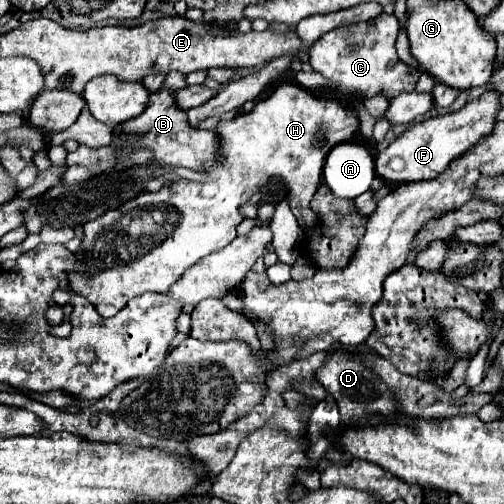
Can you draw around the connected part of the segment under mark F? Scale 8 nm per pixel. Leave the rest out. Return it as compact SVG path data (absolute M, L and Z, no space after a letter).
M483 92L477 100L467 102L461 110L429 118L425 122L409 126L401 136L397 136L385 150L375 156L375 170L379 178L393 186L431 180L441 174L447 164L469 150L479 138L489 136L495 126L495 114L499 112L499 92Z

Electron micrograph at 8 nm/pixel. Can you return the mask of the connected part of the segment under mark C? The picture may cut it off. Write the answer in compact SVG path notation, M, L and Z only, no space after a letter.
M381 14L377 20L359 22L351 26L339 26L327 32L309 48L309 62L313 62L313 70L323 74L325 78L339 84L335 92L351 94L365 92L367 96L375 96L383 92L389 98L395 98L403 92L413 92L419 80L419 70L403 64L395 50L395 40L399 32L399 22L391 14Z

